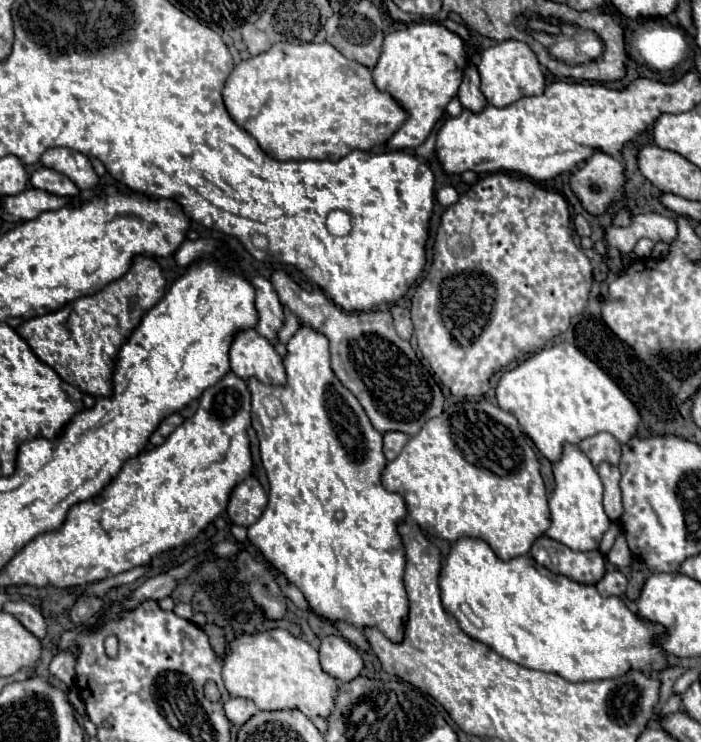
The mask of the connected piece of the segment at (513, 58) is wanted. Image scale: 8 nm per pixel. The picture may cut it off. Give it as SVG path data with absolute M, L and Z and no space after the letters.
M506 40L486 48L478 58L478 72L482 78L482 94L492 106L508 106L522 96L540 96L546 86L546 78L536 54L526 42Z

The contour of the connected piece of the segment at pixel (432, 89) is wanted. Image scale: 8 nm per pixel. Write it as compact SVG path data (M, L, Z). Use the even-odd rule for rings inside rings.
M414 22L384 38L382 54L372 70L372 78L380 92L388 92L398 106L408 112L404 124L386 142L388 150L418 148L428 138L436 122L442 118L448 102L458 94L458 84L462 82L458 68L466 64L466 56L462 56L466 48L468 46L458 34L436 22Z

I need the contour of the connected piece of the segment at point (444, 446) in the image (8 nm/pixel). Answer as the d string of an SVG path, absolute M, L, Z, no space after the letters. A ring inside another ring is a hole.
M488 400L456 402L434 420L428 420L424 428L408 440L402 454L388 462L382 482L390 492L404 498L408 514L430 536L450 542L464 536L482 538L504 562L528 554L534 540L550 528L548 498L536 454L522 434L518 420Z

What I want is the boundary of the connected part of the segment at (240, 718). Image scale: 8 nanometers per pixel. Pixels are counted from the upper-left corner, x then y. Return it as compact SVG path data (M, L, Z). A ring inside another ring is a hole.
M230 698L224 704L224 712L226 712L226 718L230 720L232 726L242 726L250 716L254 716L258 712L258 708L254 706L252 700L246 700L246 698Z

